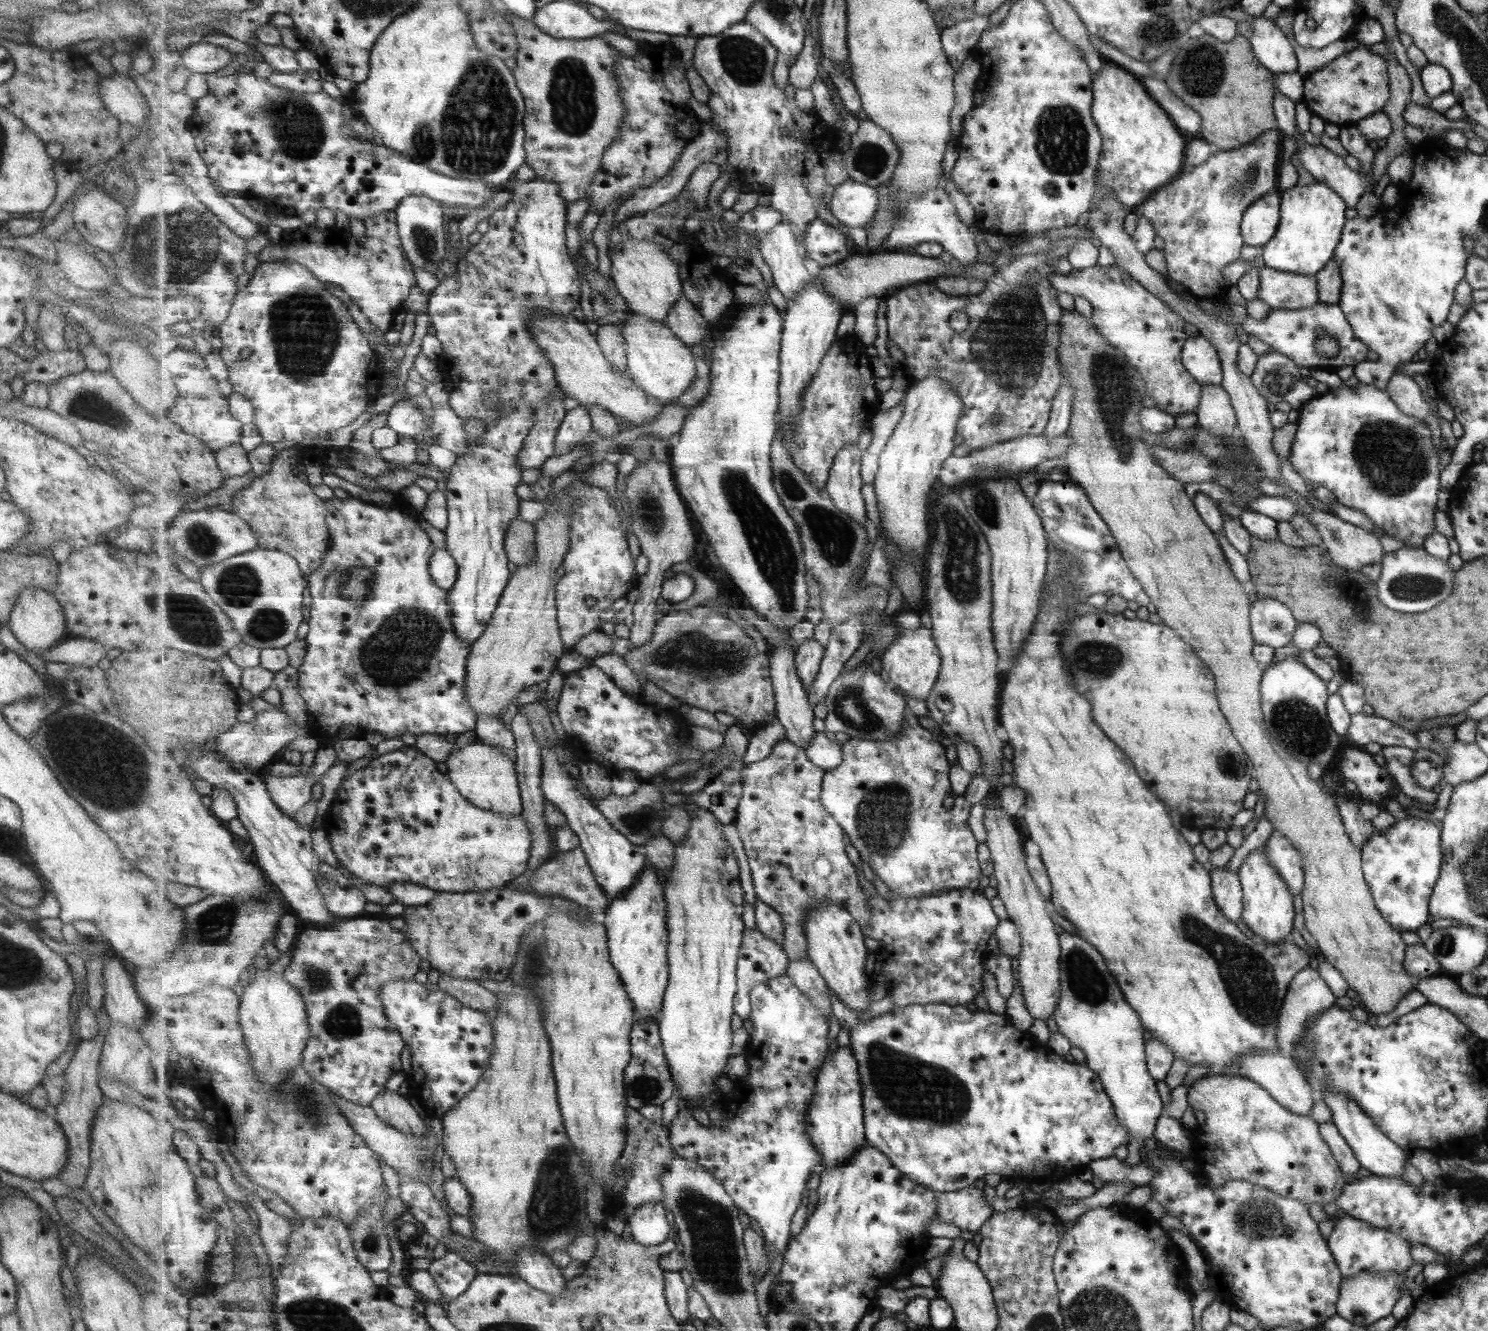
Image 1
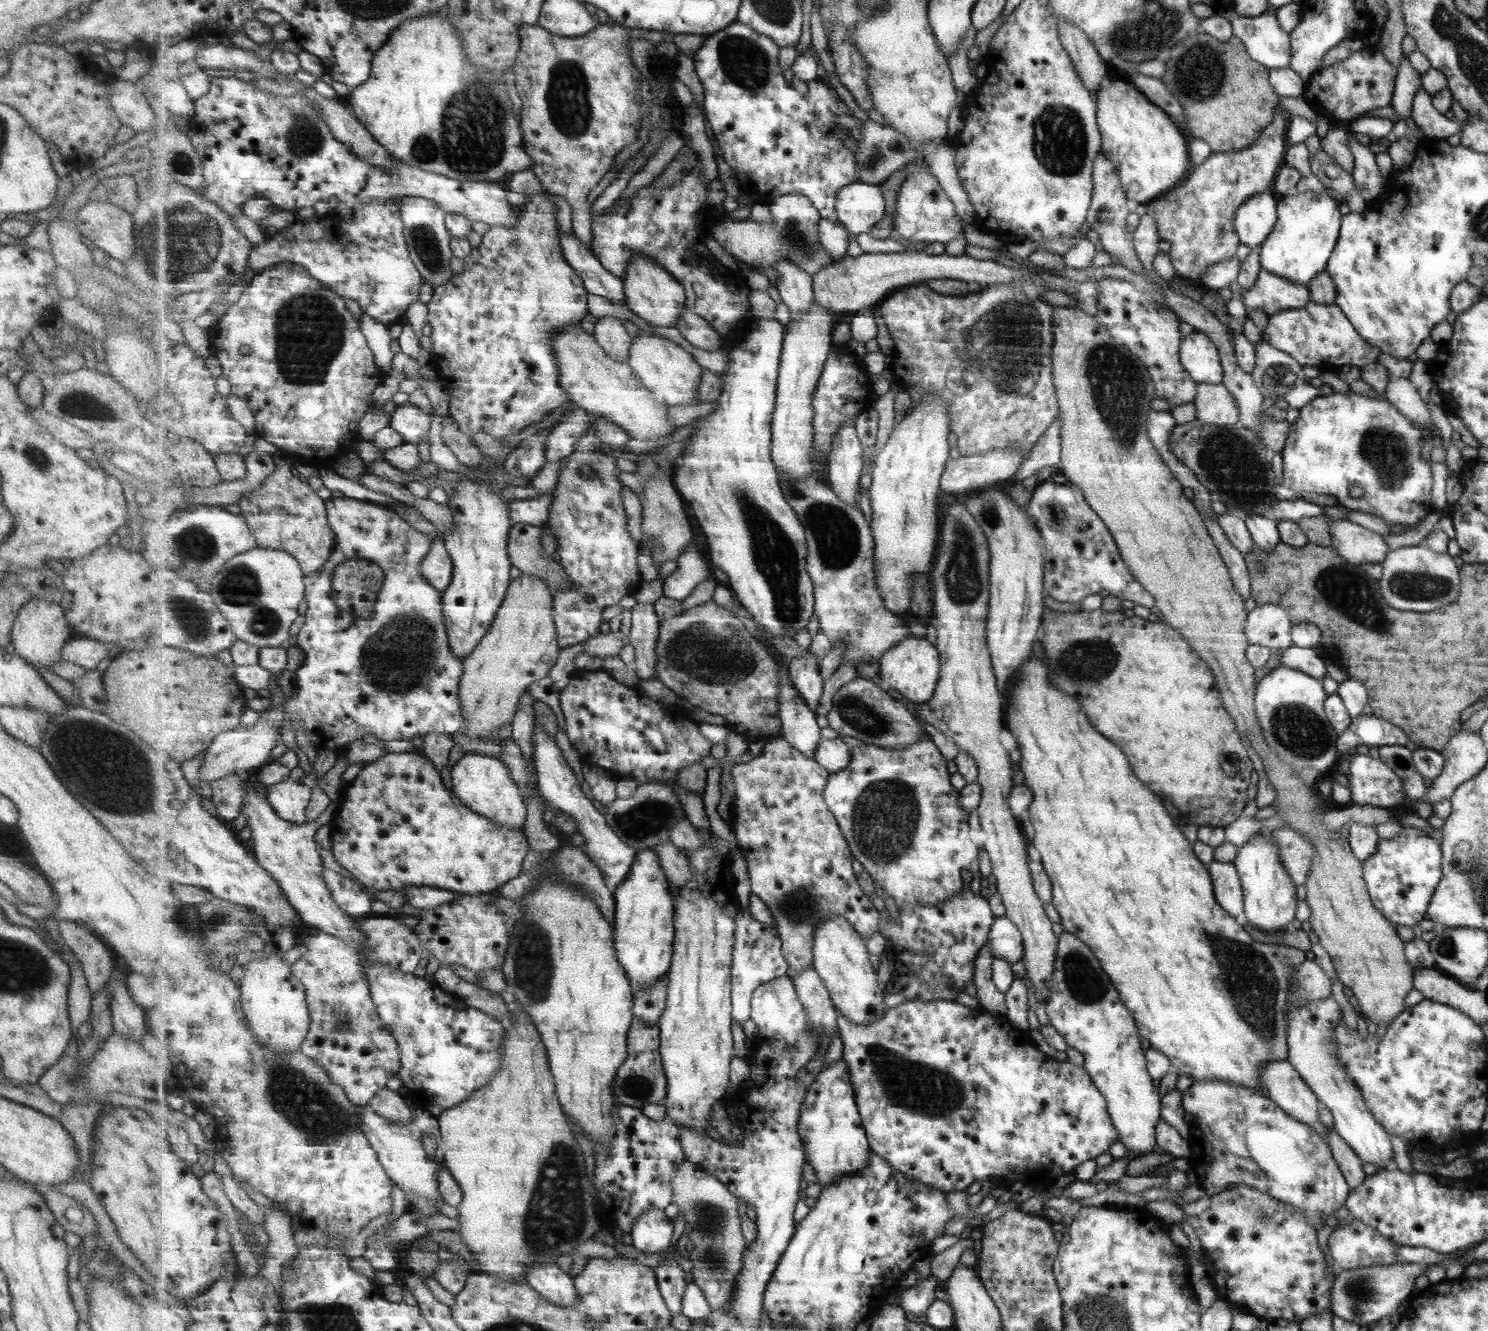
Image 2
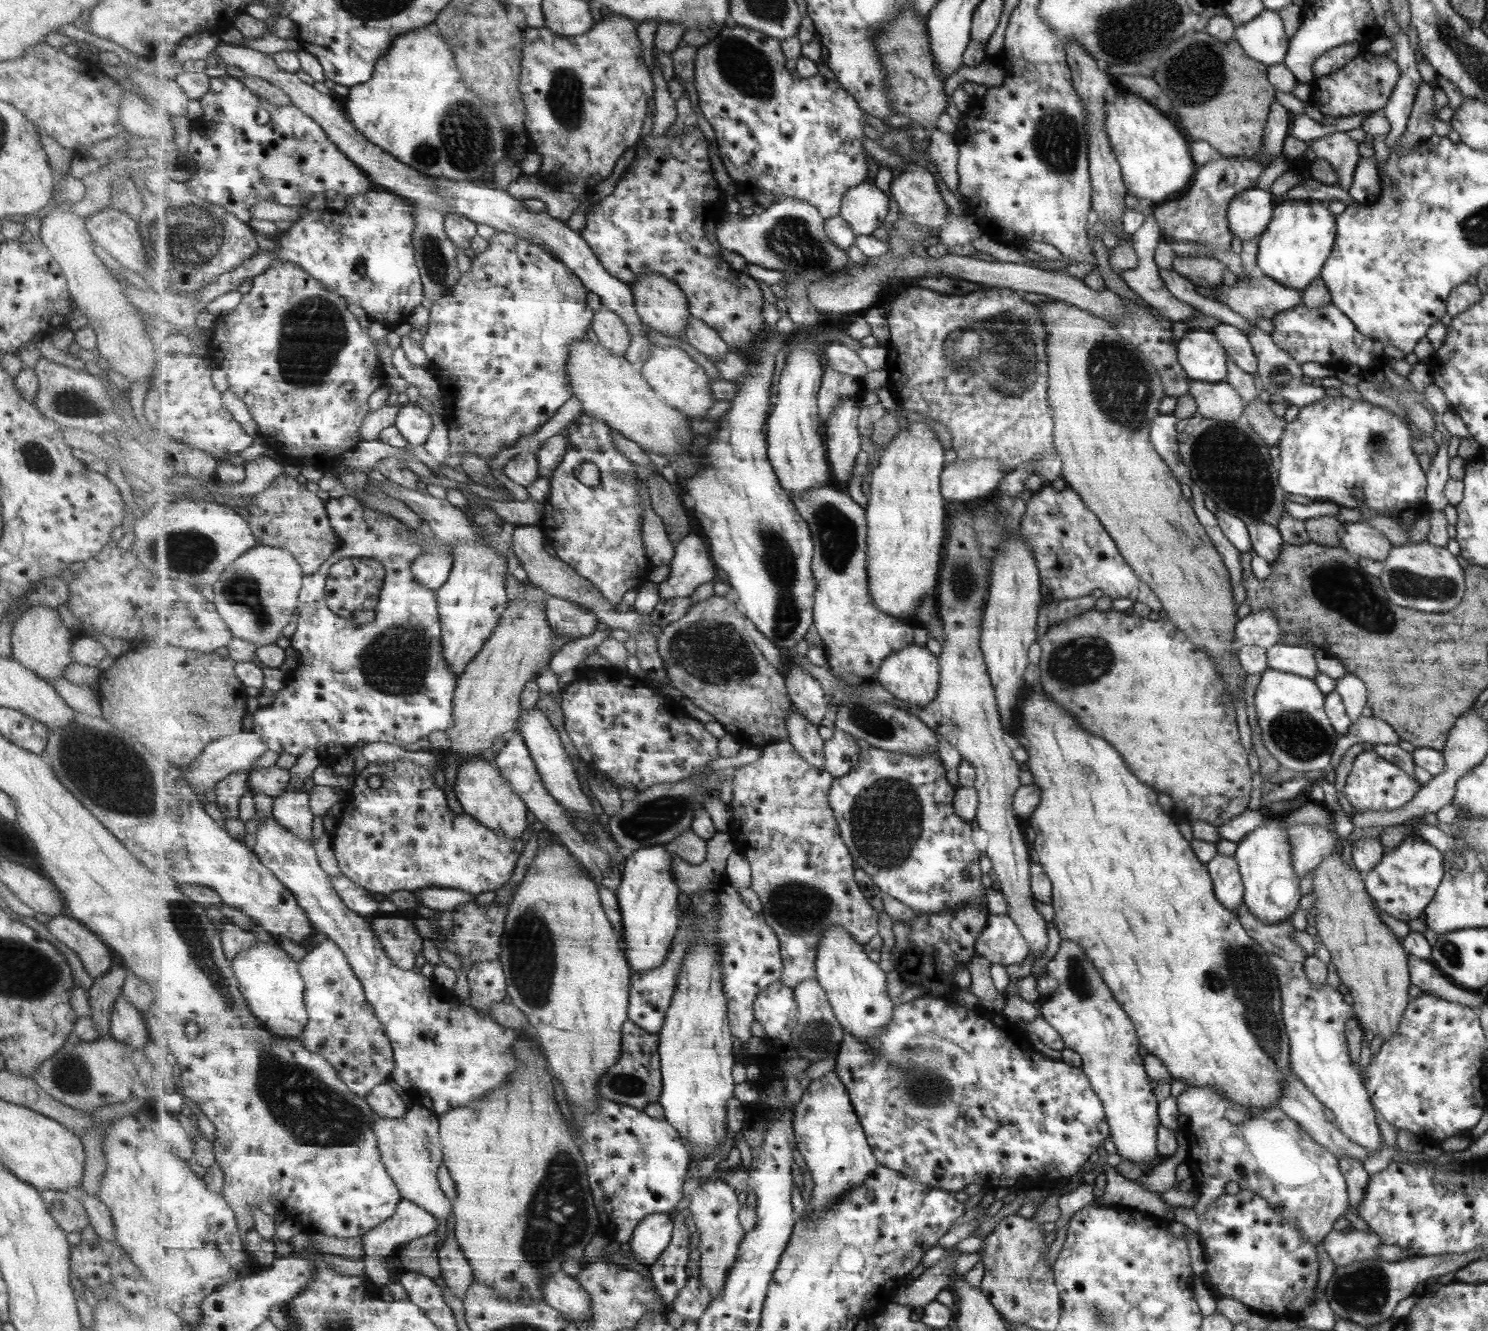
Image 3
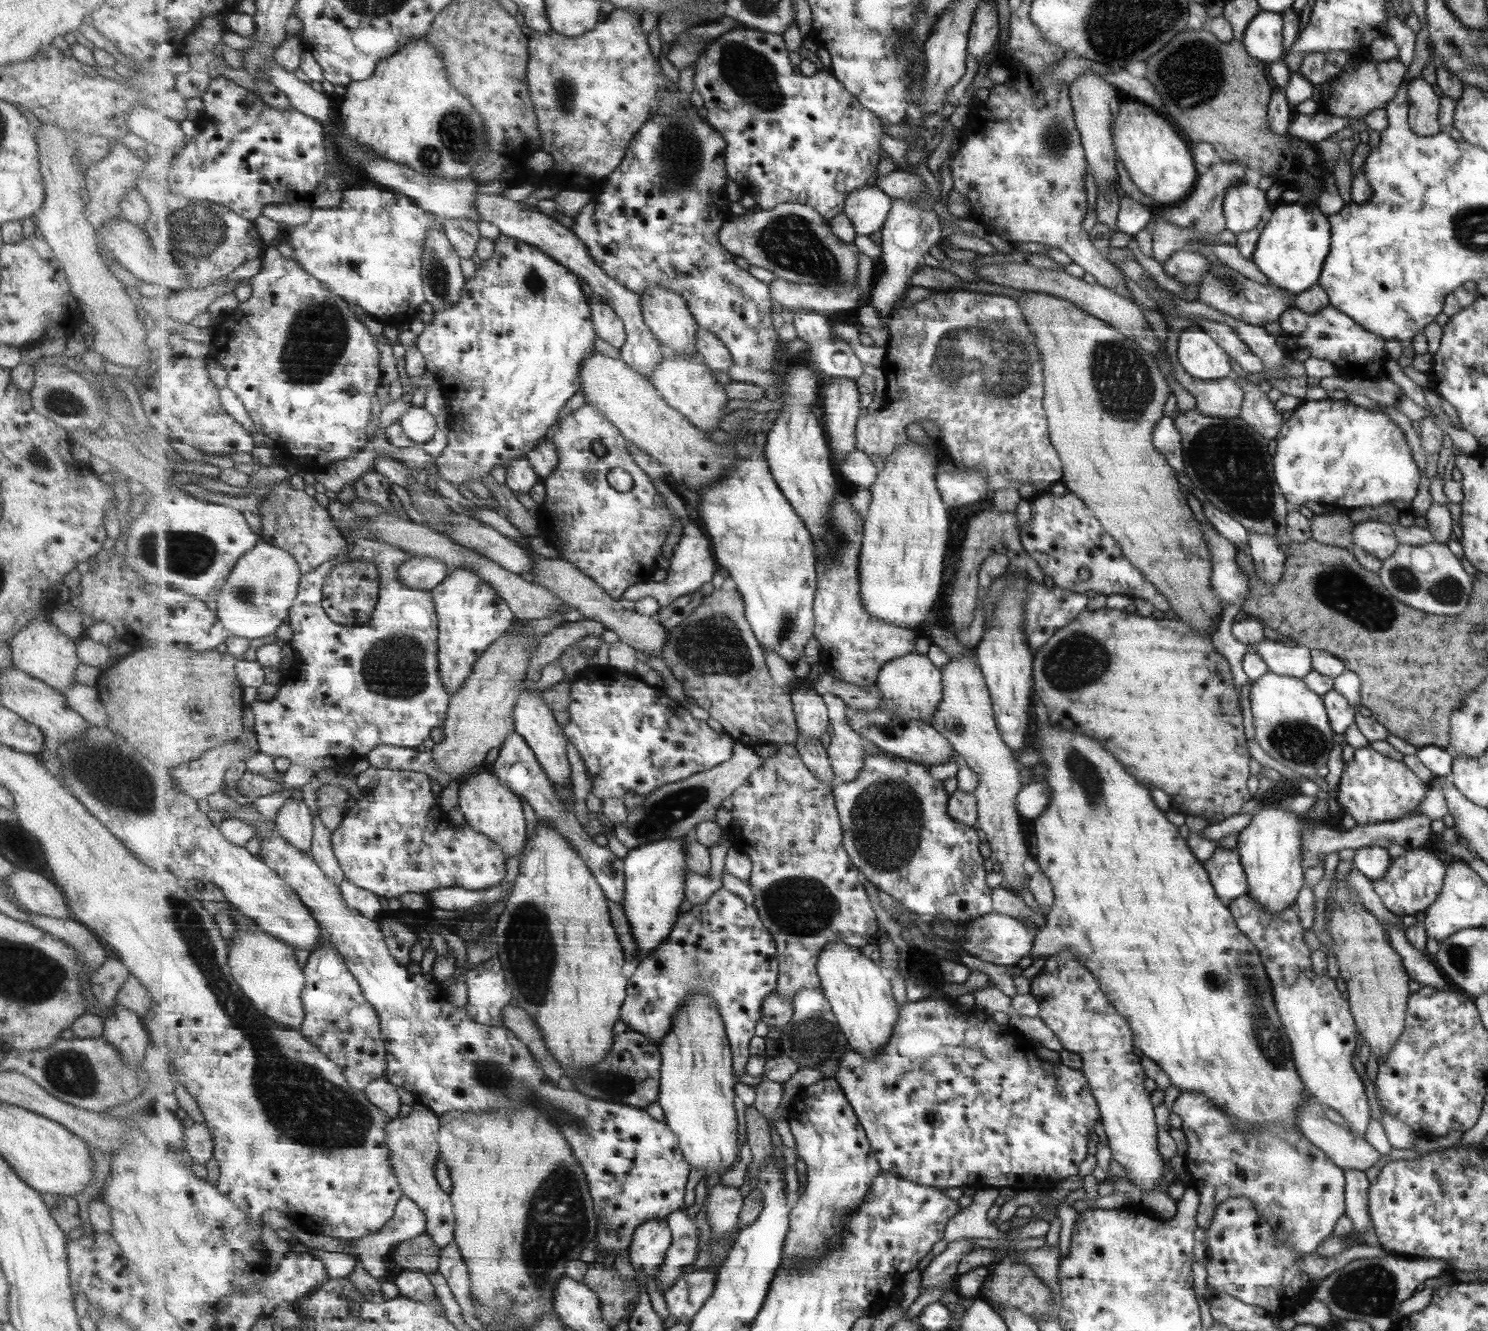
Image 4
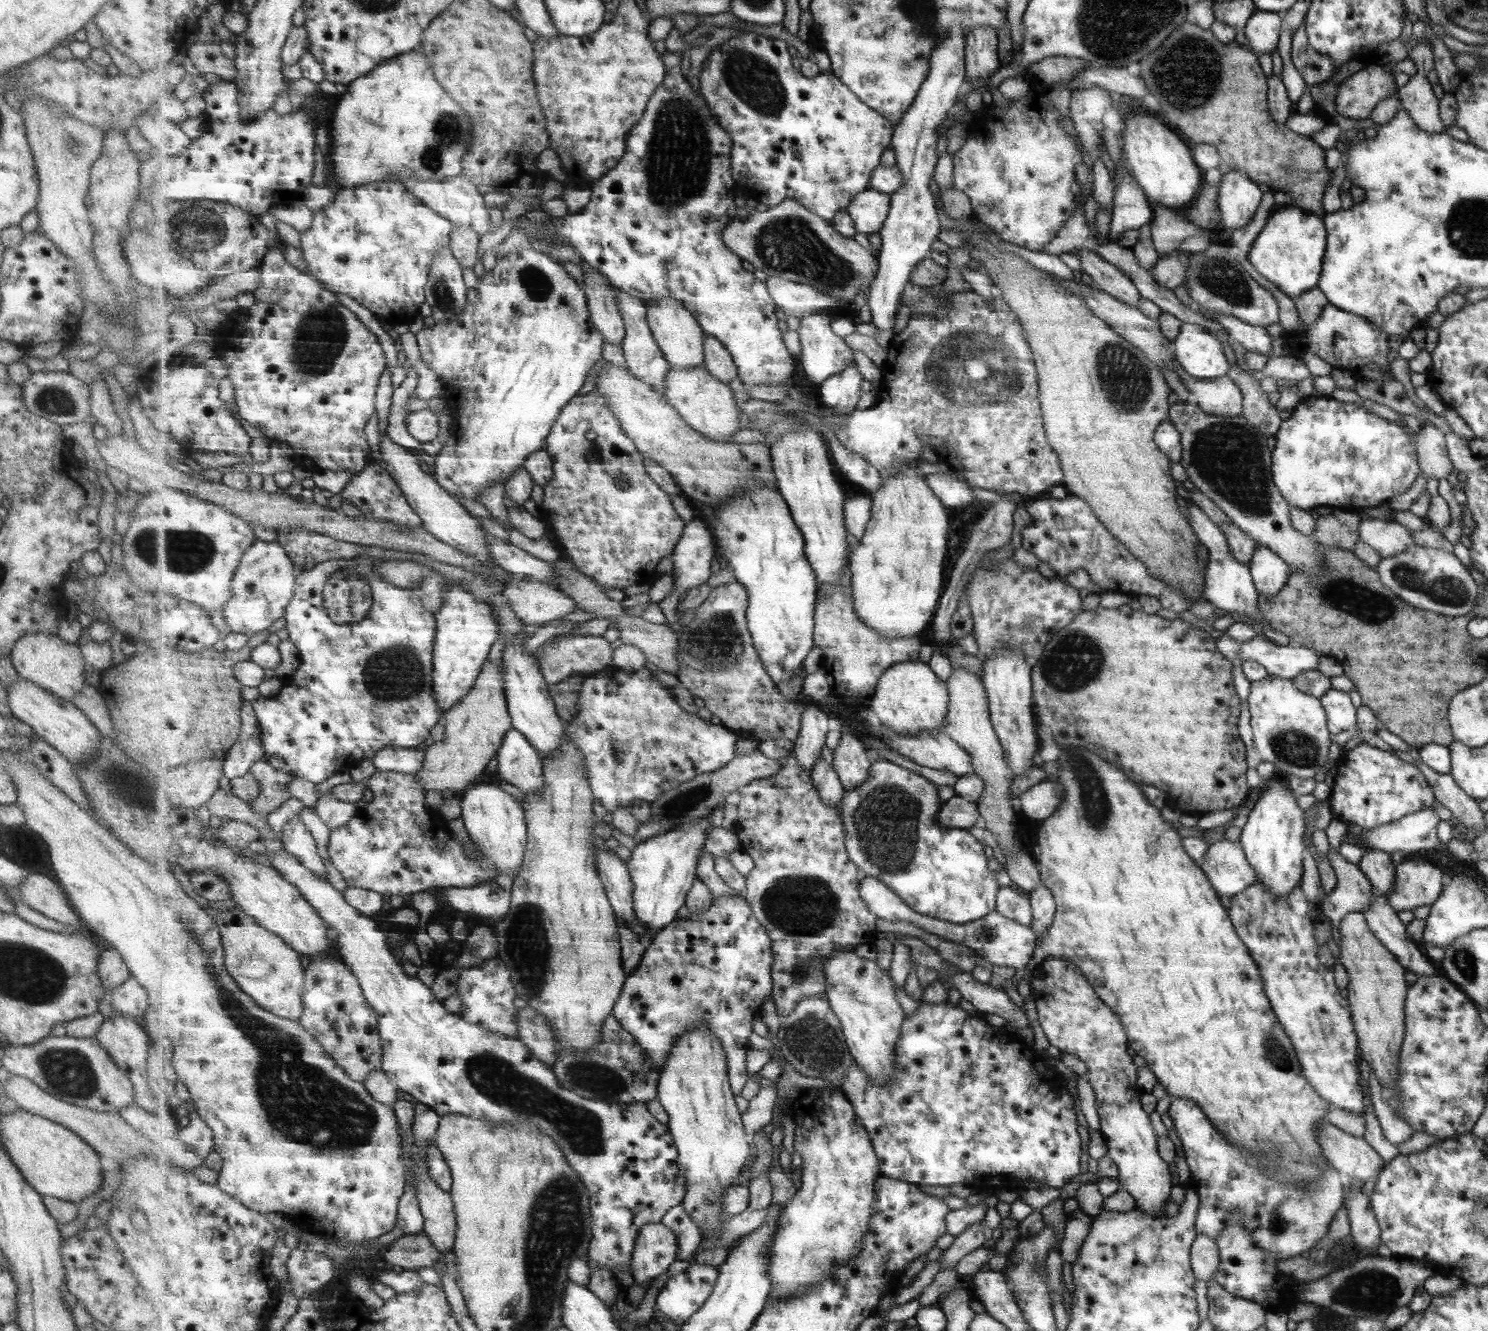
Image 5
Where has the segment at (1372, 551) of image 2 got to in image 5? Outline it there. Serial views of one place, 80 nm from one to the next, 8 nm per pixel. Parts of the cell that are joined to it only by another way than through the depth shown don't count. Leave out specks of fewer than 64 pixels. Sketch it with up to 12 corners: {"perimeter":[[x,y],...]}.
{"perimeter":[[1360,519],[1358,538],[1381,558],[1412,544],[1412,531],[1391,520]]}

